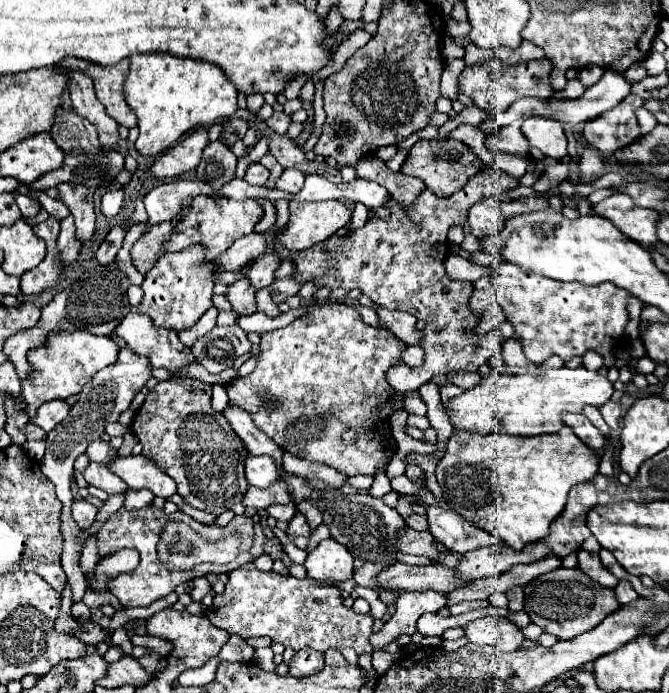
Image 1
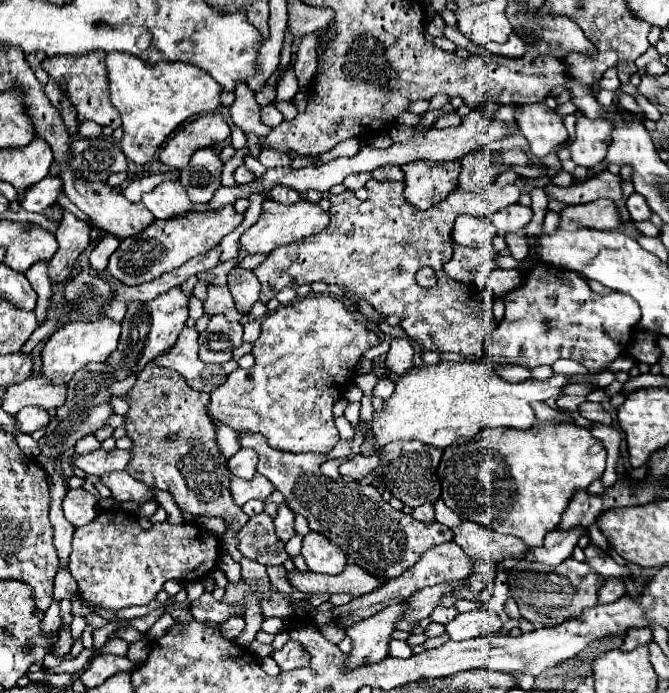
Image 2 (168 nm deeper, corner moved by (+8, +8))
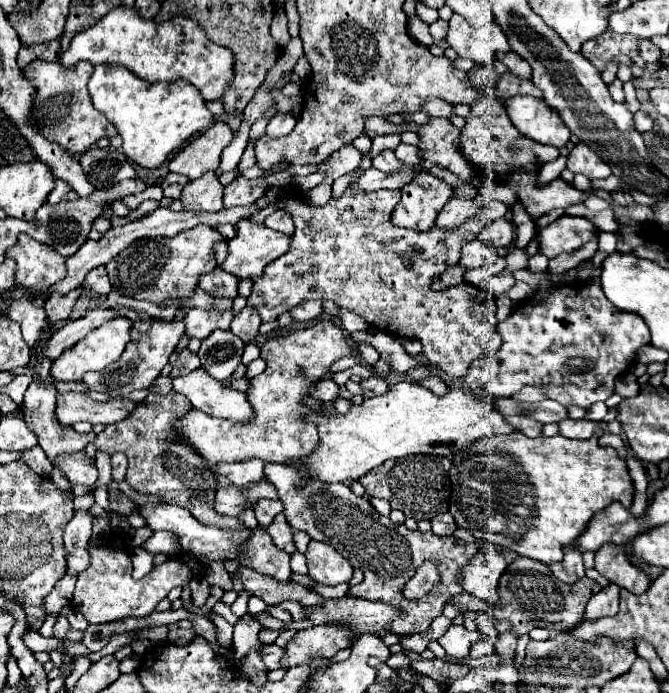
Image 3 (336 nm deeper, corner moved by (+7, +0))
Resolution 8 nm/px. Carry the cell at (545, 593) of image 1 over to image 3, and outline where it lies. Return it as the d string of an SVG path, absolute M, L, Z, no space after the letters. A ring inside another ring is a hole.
M518 557L506 567L506 573L502 575L502 581L498 585L500 603L494 607L494 617L498 619L498 631L508 631L508 623L518 635L524 635L532 631L534 627L548 629L550 633L564 633L566 629L574 629L584 619L586 601L598 593L602 587L598 581L582 577L574 585L568 585L554 577L546 565Z

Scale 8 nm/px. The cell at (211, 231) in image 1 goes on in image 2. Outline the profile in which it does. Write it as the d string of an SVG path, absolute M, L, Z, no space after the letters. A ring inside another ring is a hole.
M233 205L223 207L217 213L189 213L187 217L173 217L173 219L157 219L149 227L145 227L141 233L121 239L117 251L109 257L107 271L113 279L117 279L123 285L141 285L147 281L153 281L167 273L169 269L175 269L189 261L195 255L207 253L215 245L221 243L221 239L231 233L239 223L243 221L243 215L235 213Z

